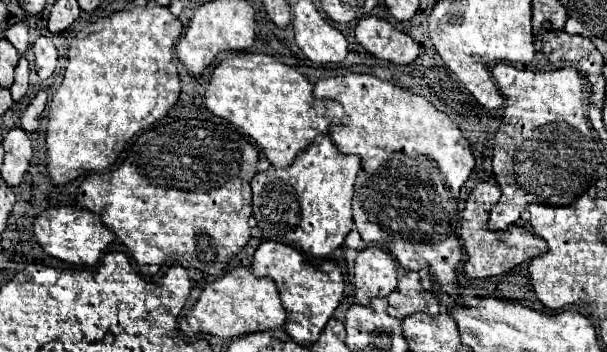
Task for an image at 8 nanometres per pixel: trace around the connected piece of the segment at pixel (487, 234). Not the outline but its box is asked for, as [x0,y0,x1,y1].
[461,184,547,278]

